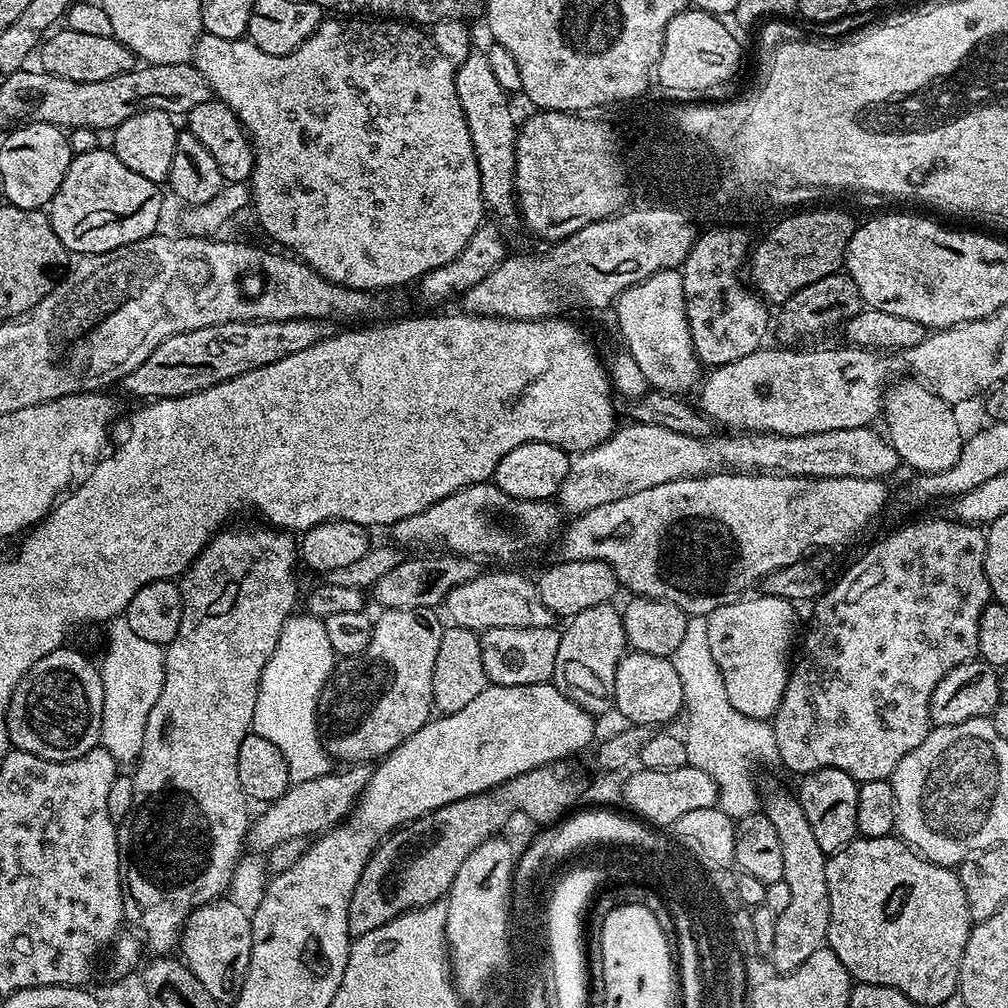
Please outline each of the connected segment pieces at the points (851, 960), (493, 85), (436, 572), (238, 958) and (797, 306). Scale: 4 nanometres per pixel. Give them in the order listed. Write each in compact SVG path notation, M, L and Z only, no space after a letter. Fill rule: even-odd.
M895 835L883 836L882 838L865 836L852 840L846 847L840 848L828 856L826 886L830 890L830 930L826 944L827 947L834 950L834 954L838 954L838 962L842 962L842 966L846 966L853 981L862 984L890 986L894 990L902 990L902 994L906 994L906 998L910 998L917 1006L944 1004L951 996L957 995L960 987L960 963L964 957L966 942L972 933L974 921L970 914L970 906L966 906L966 890L962 890L960 877L951 867L925 860L923 856L917 854Z
M469 54L456 70L456 93L466 114L468 129L480 171L484 203L500 212L513 199L516 191L516 133L518 120L512 117L508 105L509 93L498 86L490 62L482 54Z
M416 556L413 560L401 559L390 574L378 578L378 582L372 585L370 596L377 600L381 609L410 608L413 610L428 610L443 605L444 599L454 590L454 586L462 586L462 582L470 582L470 578L480 575L481 565L470 556Z
M221 898L198 907L185 920L184 930L181 933L180 951L182 958L198 982L202 983L204 992L221 1004L231 1003L239 987L239 980L248 968L250 950L252 949L253 932L251 915L240 906L239 901L232 902L229 898Z
M847 274L827 276L810 286L802 286L786 303L779 305L780 317L775 317L774 332L781 345L796 346L799 340L808 340L811 336L820 336L831 328L839 329L844 321L858 314L862 307L858 286Z

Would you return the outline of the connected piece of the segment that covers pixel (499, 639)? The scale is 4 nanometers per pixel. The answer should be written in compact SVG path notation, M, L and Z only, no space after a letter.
M555 627L486 630L478 636L480 661L492 684L511 688L546 684L554 674L554 658L558 658L559 641L560 632Z

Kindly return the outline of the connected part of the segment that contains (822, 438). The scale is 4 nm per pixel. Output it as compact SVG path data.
M631 422L617 427L616 431L603 440L598 446L585 452L573 455L568 465L568 473L558 493L558 504L565 513L579 514L594 506L602 506L606 502L618 502L618 498L626 498L630 494L638 494L638 490L650 490L650 486L662 486L675 480L691 480L697 476L707 476L717 470L771 470L786 476L833 476L842 478L866 478L879 480L901 467L902 461L894 446L883 435L875 432L875 427L851 428L850 430L830 430L805 436L773 436L767 433L732 434L730 438L713 434L707 438L694 438L686 434L678 434L674 430L666 430L666 426L657 424L634 424Z

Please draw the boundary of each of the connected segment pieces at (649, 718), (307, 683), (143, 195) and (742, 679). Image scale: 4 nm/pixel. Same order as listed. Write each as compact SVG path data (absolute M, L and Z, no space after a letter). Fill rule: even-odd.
M625 651L624 657L618 662L614 690L615 711L620 711L629 725L650 723L666 726L676 715L681 715L684 706L684 691L682 682L678 679L678 670L674 670L672 661L667 656Z
M293 614L282 626L274 654L266 662L260 679L258 698L254 702L252 732L266 738L282 750L292 784L329 775L330 757L324 749L318 727L320 691L332 677L338 657L326 638L323 620L307 614Z
M101 146L90 150L89 153L73 155L70 166L66 170L66 178L62 178L62 186L58 186L47 213L54 226L54 234L58 234L62 246L66 246L69 253L109 252L118 246L138 242L157 231L156 223L159 222L160 211L164 208L160 188L161 185L157 181L142 178L142 174L134 174L130 166L122 166L115 152Z
M755 595L749 600L736 598L731 604L719 604L707 613L706 638L710 638L710 654L714 654L714 662L718 662L726 698L730 698L734 710L752 720L768 722L776 714L776 707L780 704L788 681L788 647L792 644L792 627L796 624L796 612L792 609L795 607L791 600L783 600L780 596Z

